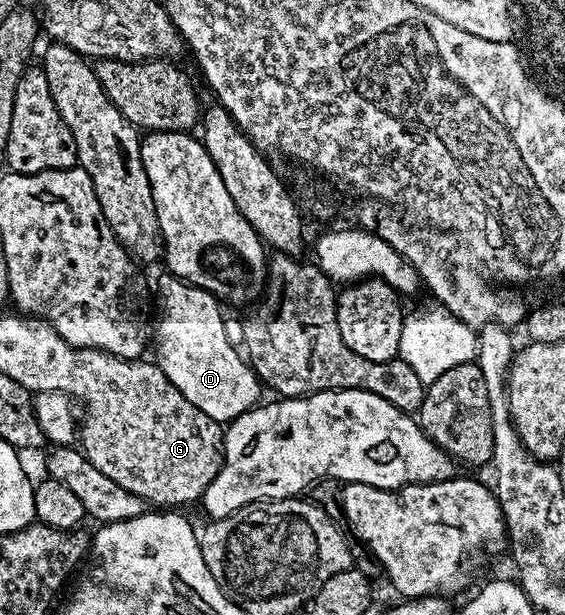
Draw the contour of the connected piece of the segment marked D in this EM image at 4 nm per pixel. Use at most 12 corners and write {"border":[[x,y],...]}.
{"border":[[164,275],[155,360],[210,419],[256,408],[262,382],[214,294]]}

